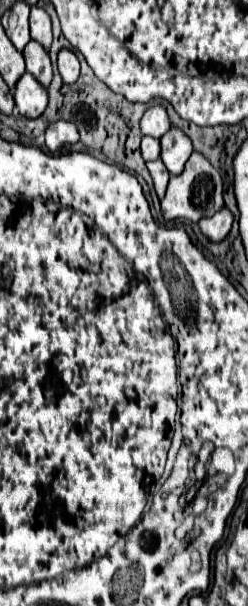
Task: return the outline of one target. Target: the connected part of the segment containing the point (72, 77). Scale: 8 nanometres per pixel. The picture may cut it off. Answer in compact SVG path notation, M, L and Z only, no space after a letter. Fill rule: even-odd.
M62 50L58 54L58 70L66 84L74 84L80 76L80 62L78 62L76 54L70 50Z

